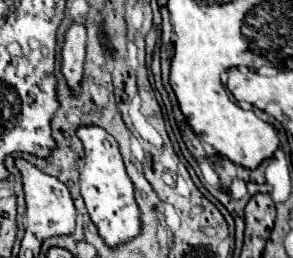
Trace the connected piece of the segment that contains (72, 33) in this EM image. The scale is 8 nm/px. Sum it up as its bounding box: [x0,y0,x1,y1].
[61,22,87,88]

